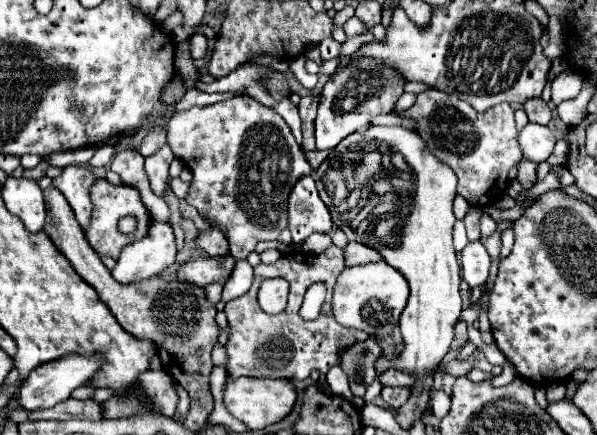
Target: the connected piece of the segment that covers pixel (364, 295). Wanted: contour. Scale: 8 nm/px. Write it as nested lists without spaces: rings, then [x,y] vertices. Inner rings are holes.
[[[380,260],[374,264],[346,268],[338,276],[332,296],[332,310],[334,318],[342,326],[362,330],[370,338],[384,338],[392,334],[392,330],[398,326],[398,318],[404,310],[406,300],[408,300],[408,282],[398,270],[390,268],[384,260]]]

